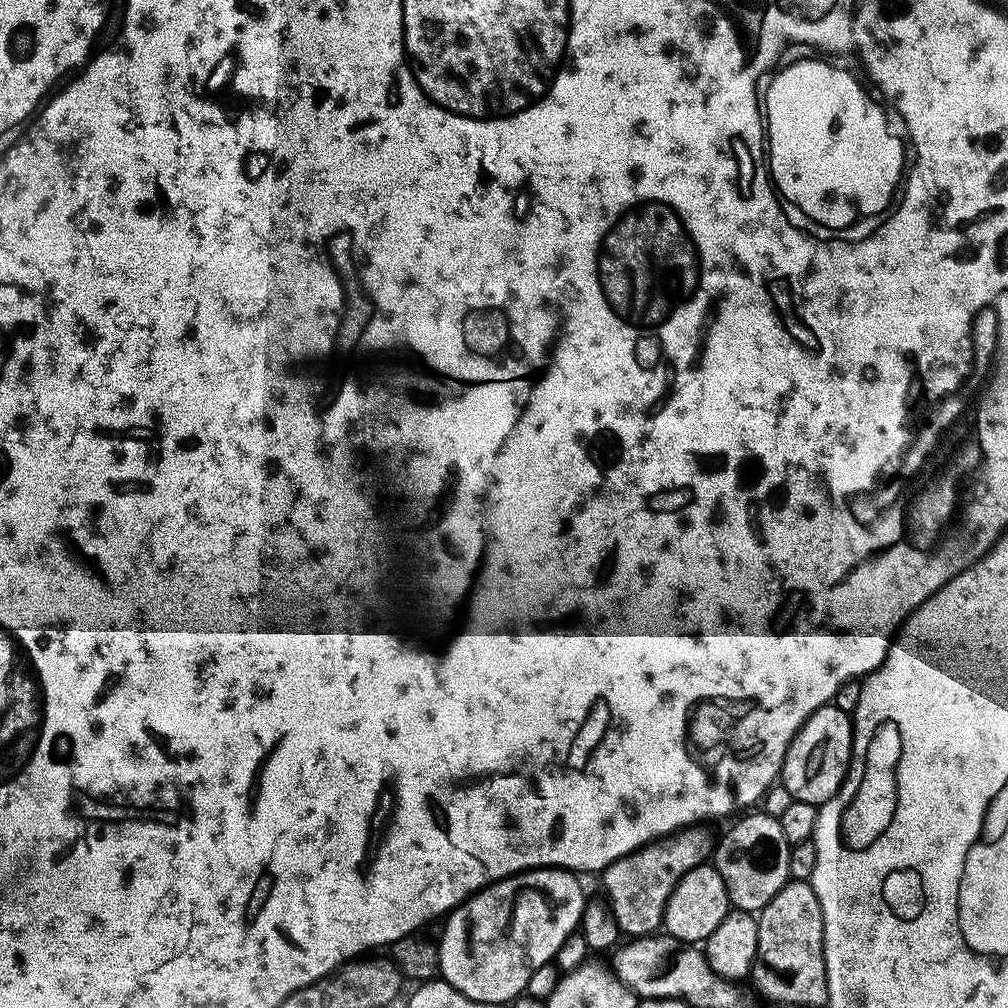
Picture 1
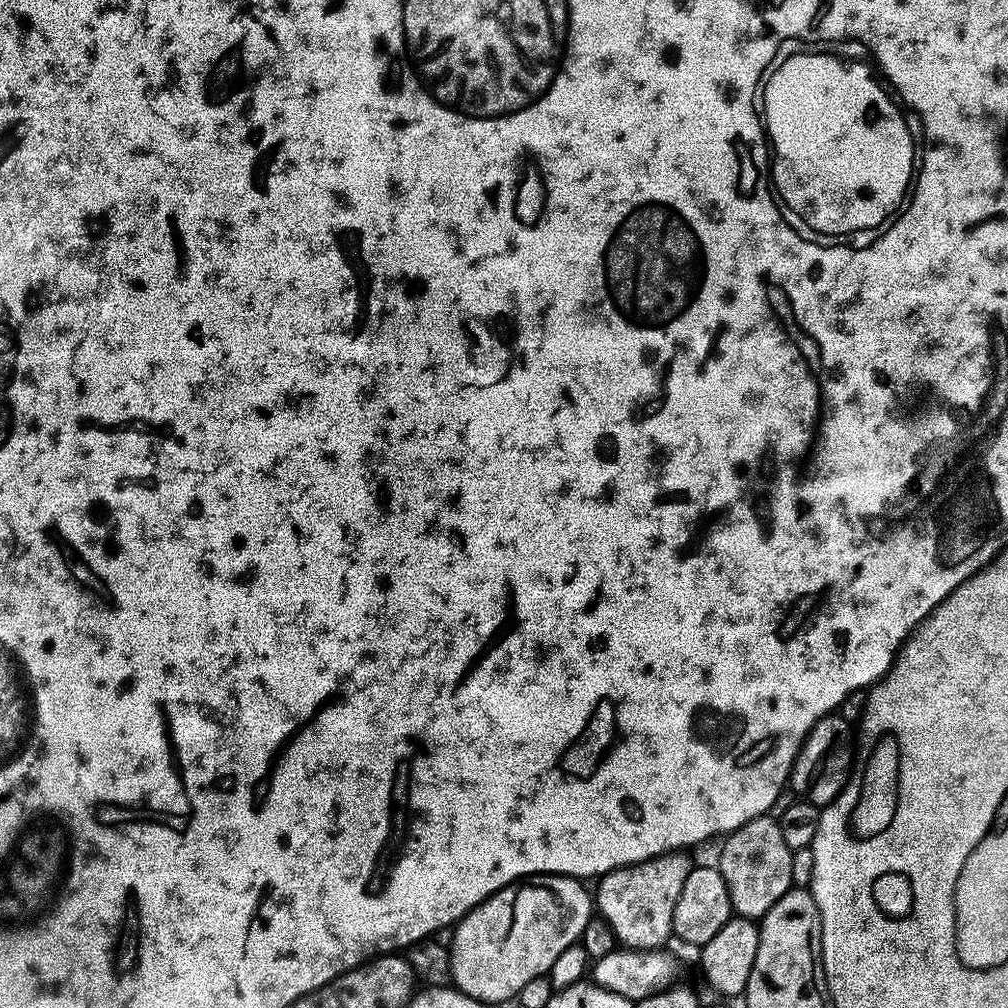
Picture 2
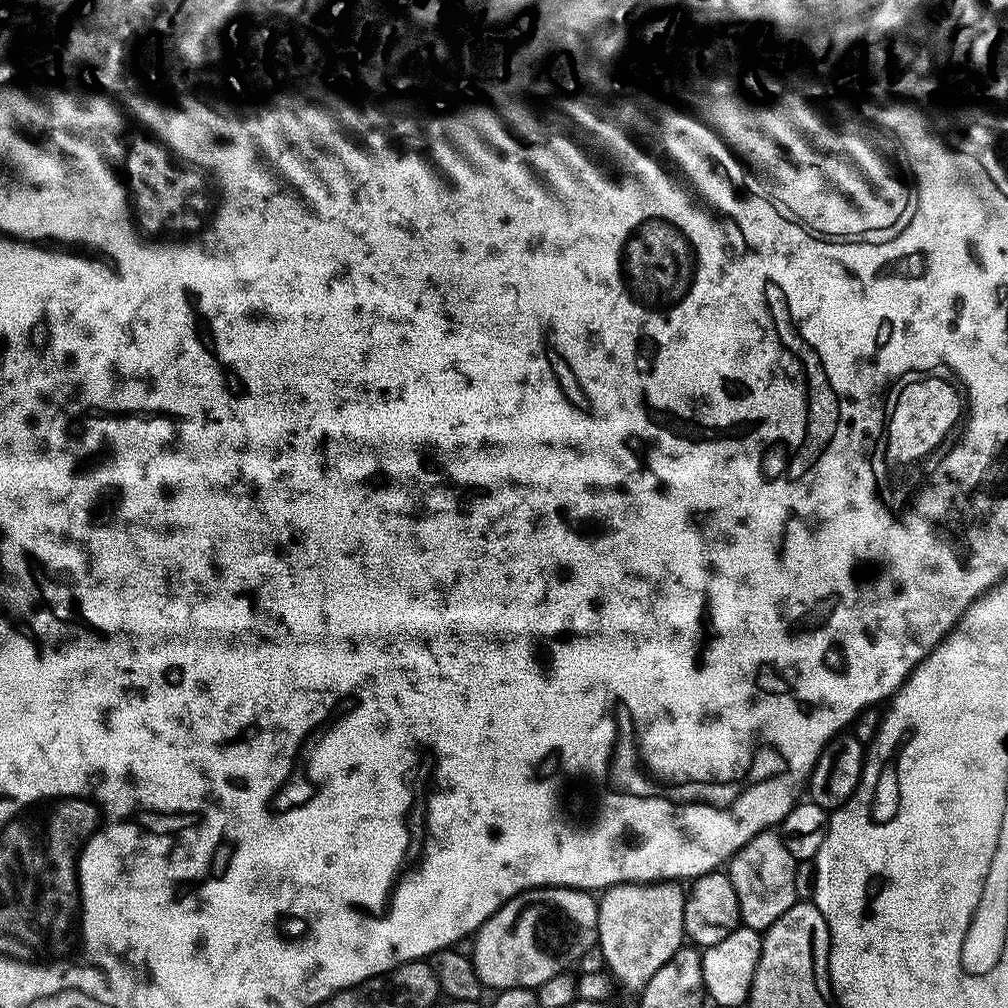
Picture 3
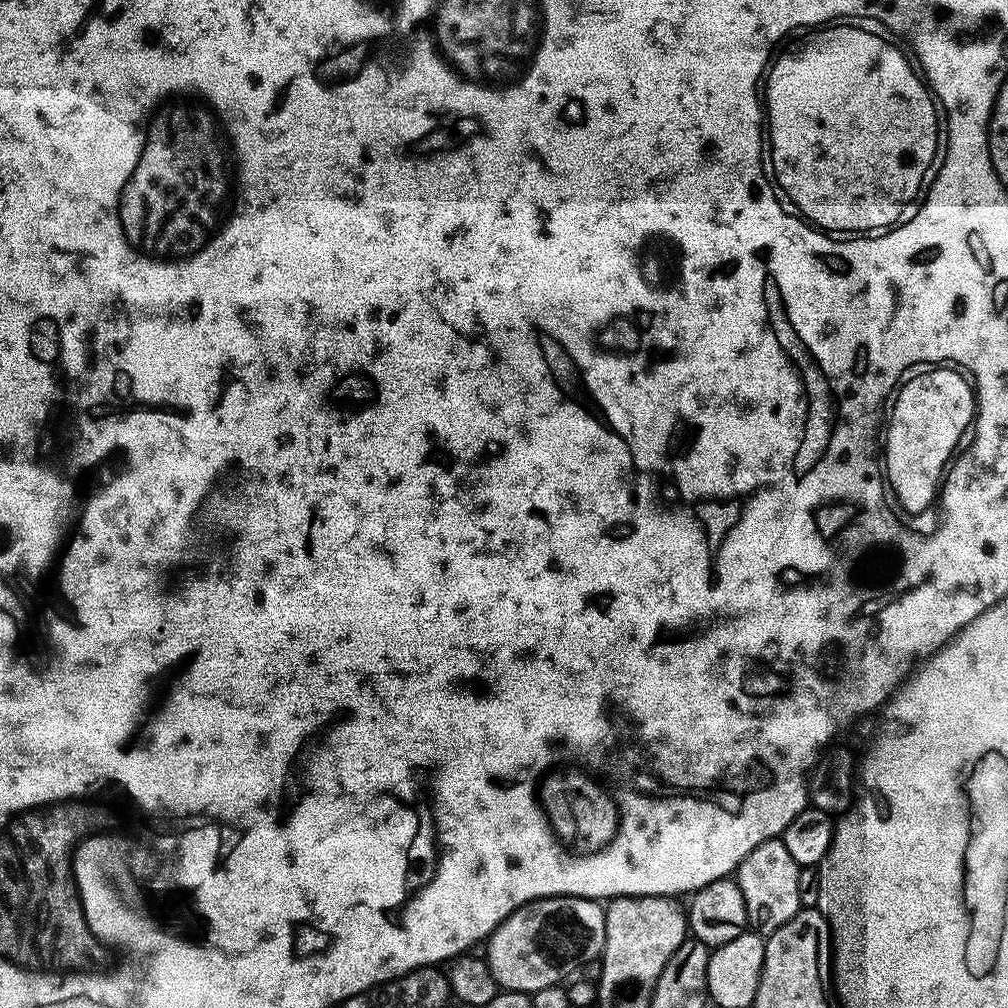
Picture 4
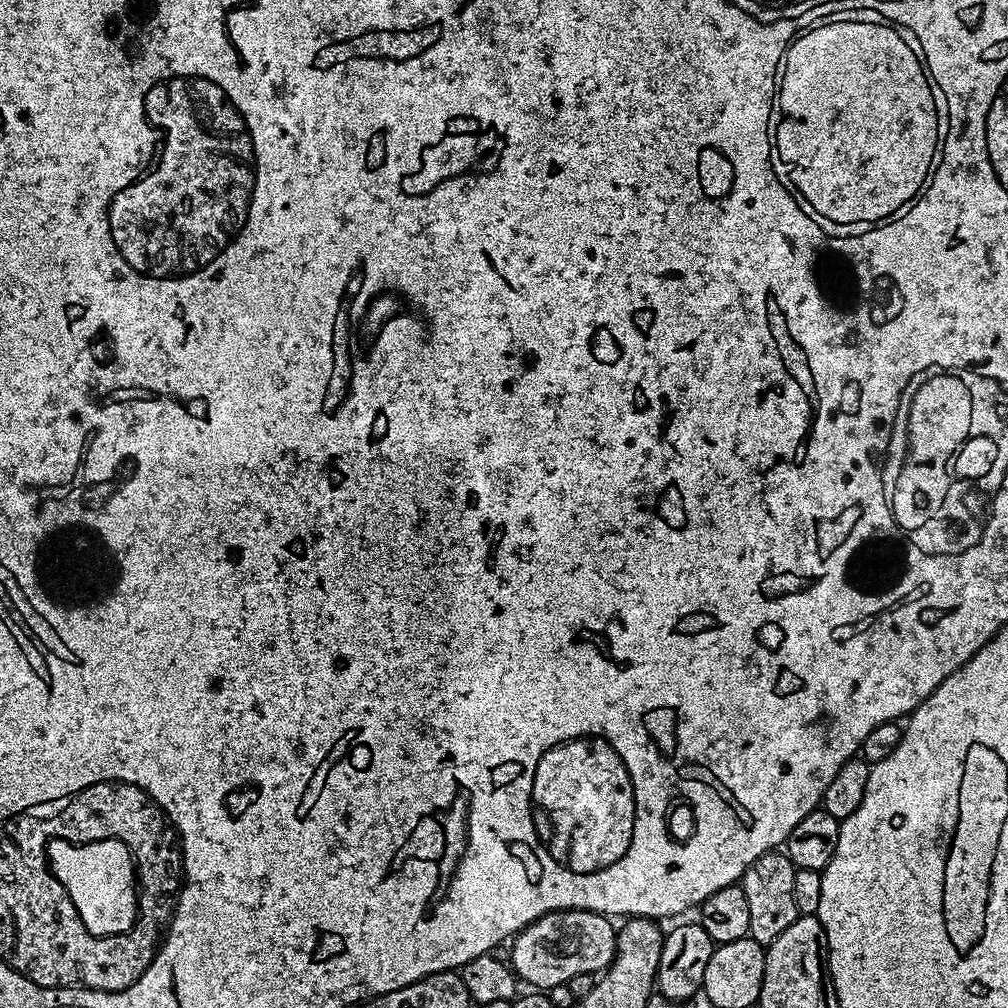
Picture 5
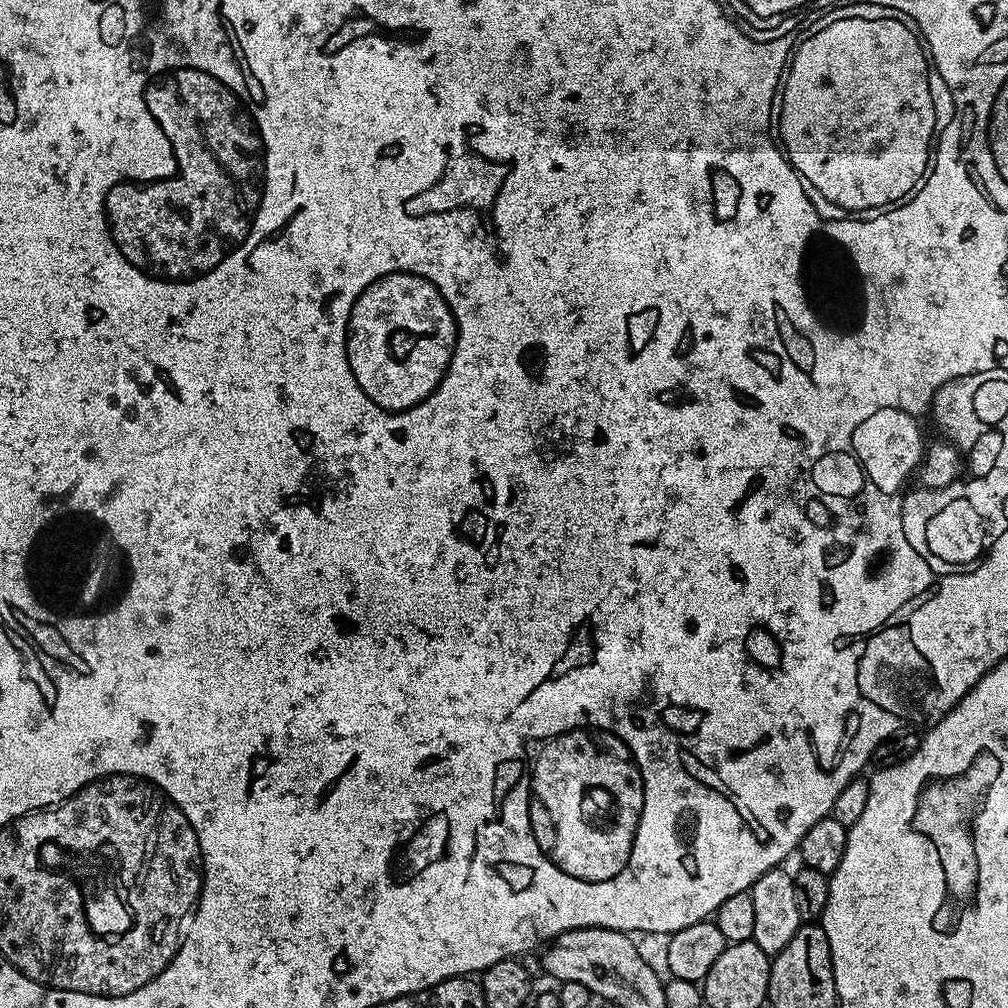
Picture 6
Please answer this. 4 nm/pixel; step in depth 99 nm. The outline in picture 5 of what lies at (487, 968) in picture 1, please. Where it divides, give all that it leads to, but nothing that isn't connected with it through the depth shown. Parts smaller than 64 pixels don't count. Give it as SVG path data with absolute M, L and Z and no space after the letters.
M568 908L564 912L548 912L526 925L511 941L510 963L525 985L536 990L553 990L567 985L574 974L600 974L616 954L617 929L613 921L600 912Z

